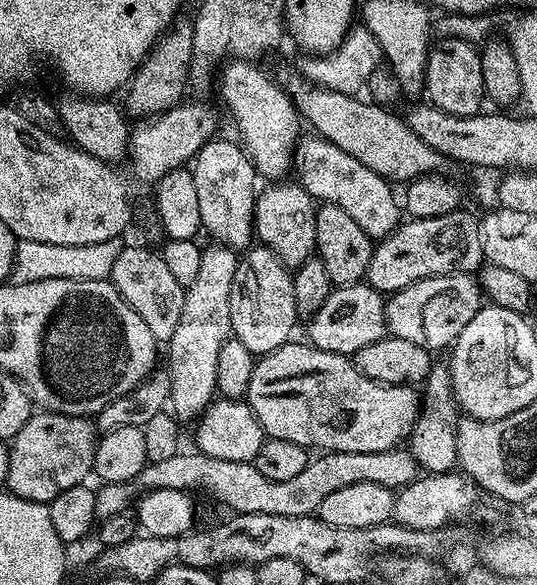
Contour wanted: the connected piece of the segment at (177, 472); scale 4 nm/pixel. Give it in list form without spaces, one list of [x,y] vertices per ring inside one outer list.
[[[396,448],[385,452],[330,452],[320,453],[312,457],[307,466],[290,480],[269,480],[250,462],[237,460],[217,460],[213,456],[205,456],[198,452],[186,454],[180,452],[169,456],[169,460],[148,462],[147,467],[128,482],[109,482],[95,490],[95,517],[102,520],[124,513],[127,505],[147,493],[148,490],[173,488],[196,492],[203,489],[212,494],[223,506],[228,506],[235,514],[268,514],[269,516],[311,516],[316,513],[325,500],[333,492],[341,488],[349,488],[349,484],[372,482],[381,484],[395,492],[414,482],[421,471],[411,455],[410,449]]]

